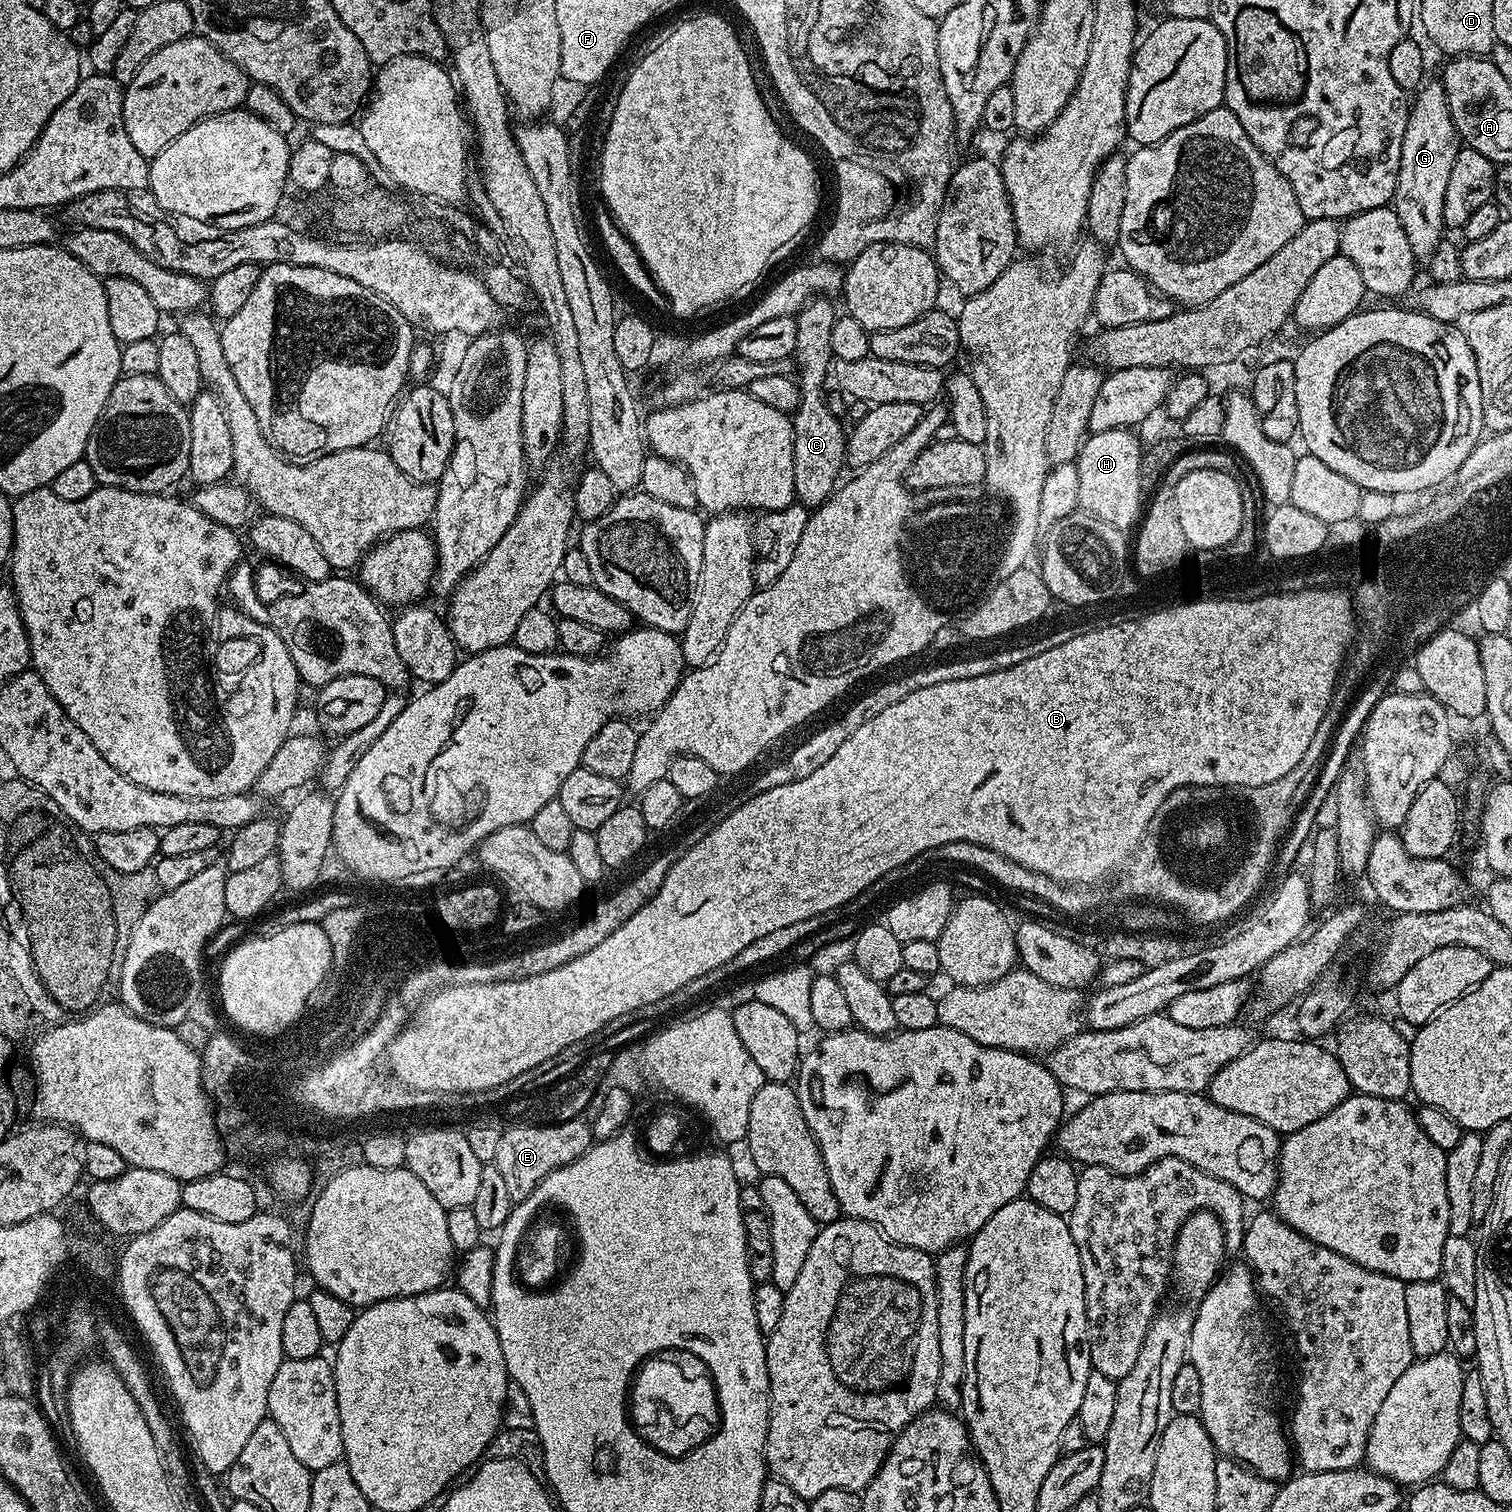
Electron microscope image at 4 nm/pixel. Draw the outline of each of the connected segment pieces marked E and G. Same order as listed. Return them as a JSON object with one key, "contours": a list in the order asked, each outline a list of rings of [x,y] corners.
{"contours":[[[[580,1118],[561,1124],[539,1125],[524,1122],[519,1126],[521,1128],[505,1127],[501,1131],[498,1154],[494,1161],[514,1202],[525,1200],[530,1190],[534,1190],[534,1186],[542,1182],[542,1178],[577,1160],[594,1143],[591,1127]]],[[[1425,83],[1415,93],[1408,110],[1406,138],[1402,138],[1402,162],[1394,197],[1398,222],[1402,222],[1402,230],[1406,230],[1406,242],[1410,242],[1410,250],[1417,261],[1431,260],[1441,240],[1445,239],[1442,206],[1446,203],[1450,170],[1461,147],[1462,141],[1452,121],[1443,83]]]]}

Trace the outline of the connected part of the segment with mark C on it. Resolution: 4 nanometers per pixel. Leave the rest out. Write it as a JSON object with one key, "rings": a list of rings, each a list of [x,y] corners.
{"rings":[[[814,298],[795,315],[797,338],[794,376],[800,385],[800,401],[798,410],[790,416],[794,446],[794,490],[796,500],[809,510],[819,508],[836,491],[841,479],[840,471],[846,468],[848,451],[846,428],[840,425],[839,418],[832,413],[824,397],[824,383],[829,383],[830,369],[834,363],[830,334],[834,331],[838,309],[832,303],[828,298]]]}

